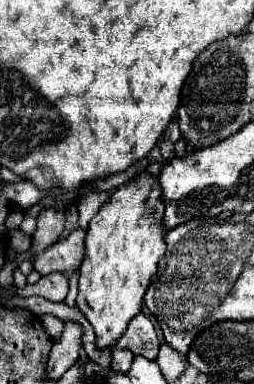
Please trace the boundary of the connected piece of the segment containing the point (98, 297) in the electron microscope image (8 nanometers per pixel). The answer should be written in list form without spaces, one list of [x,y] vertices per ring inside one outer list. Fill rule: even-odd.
[[[141,172],[131,182],[111,192],[87,228],[85,258],[79,276],[77,308],[95,330],[95,346],[111,350],[125,334],[127,324],[143,308],[143,294],[149,286],[157,260],[165,254],[165,232],[161,226],[163,202],[157,180]]]

